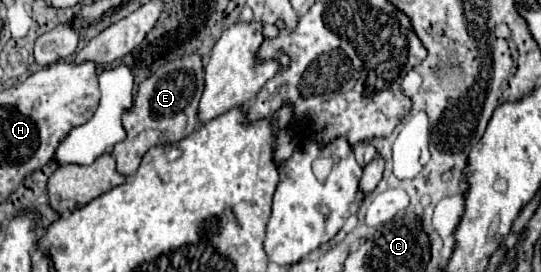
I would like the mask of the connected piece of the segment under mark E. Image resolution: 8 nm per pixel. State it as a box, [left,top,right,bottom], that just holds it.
[111,54,203,178]

